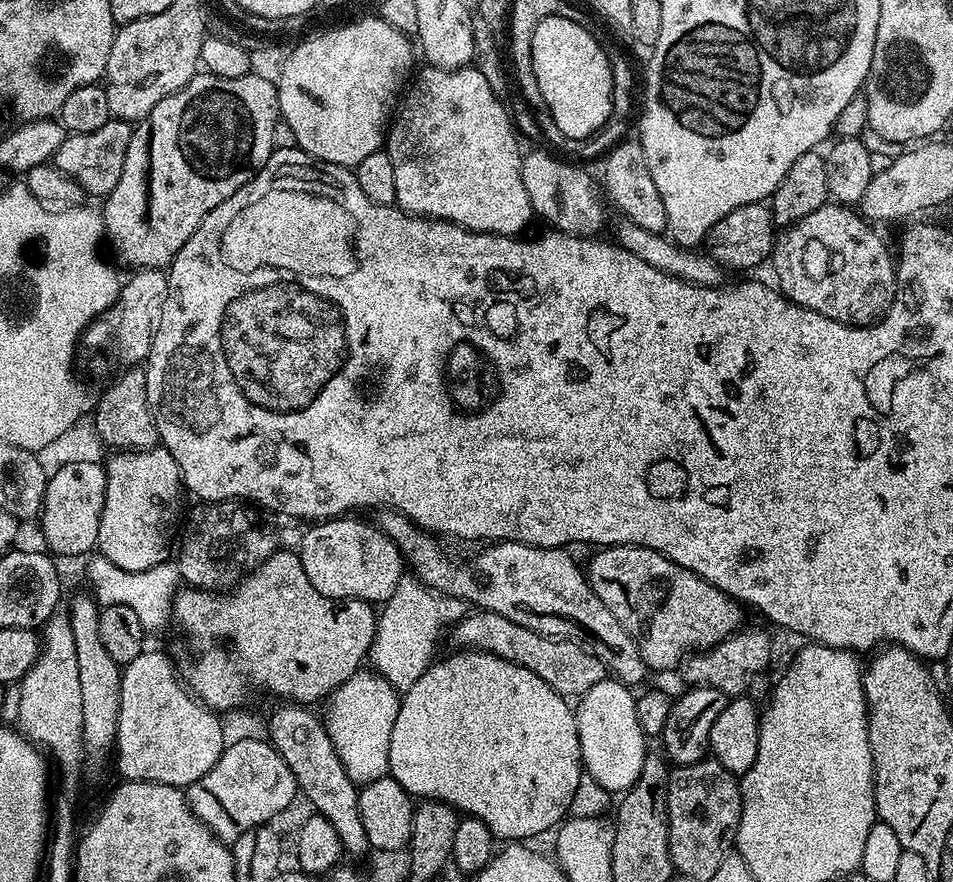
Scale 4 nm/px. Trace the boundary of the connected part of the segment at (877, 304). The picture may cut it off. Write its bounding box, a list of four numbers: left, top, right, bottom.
[770,202,897,326]

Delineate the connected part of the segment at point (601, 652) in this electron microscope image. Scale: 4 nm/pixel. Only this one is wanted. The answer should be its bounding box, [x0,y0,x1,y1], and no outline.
[379,510,650,686]

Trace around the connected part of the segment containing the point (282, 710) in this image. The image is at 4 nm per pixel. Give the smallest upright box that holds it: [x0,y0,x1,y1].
[266,702,368,856]

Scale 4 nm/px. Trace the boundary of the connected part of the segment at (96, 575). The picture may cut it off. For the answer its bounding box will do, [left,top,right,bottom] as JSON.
[87,554,181,633]

